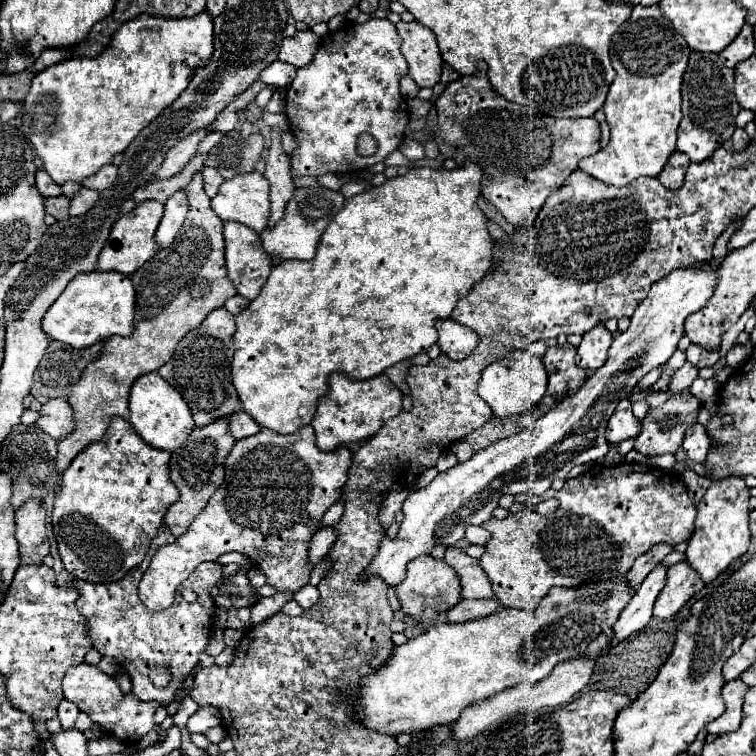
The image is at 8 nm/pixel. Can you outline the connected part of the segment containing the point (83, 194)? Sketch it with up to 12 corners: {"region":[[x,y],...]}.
{"region":[[81,188],[69,214],[81,216],[95,206],[99,192]]}

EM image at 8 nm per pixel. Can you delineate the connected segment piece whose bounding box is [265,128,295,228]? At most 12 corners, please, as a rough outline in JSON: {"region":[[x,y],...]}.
{"region":[[271,128],[265,178],[271,184],[269,228],[293,196],[281,130]]}

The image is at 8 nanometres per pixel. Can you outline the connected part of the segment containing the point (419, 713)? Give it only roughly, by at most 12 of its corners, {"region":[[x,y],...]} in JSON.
{"region":[[623,578],[433,624],[363,678],[393,736],[535,684],[615,626]]}

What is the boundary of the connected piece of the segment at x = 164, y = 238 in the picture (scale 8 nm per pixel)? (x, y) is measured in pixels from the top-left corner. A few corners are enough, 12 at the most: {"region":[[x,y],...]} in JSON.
{"region":[[179,190],[165,202],[155,242],[173,244],[187,216],[187,198]]}

